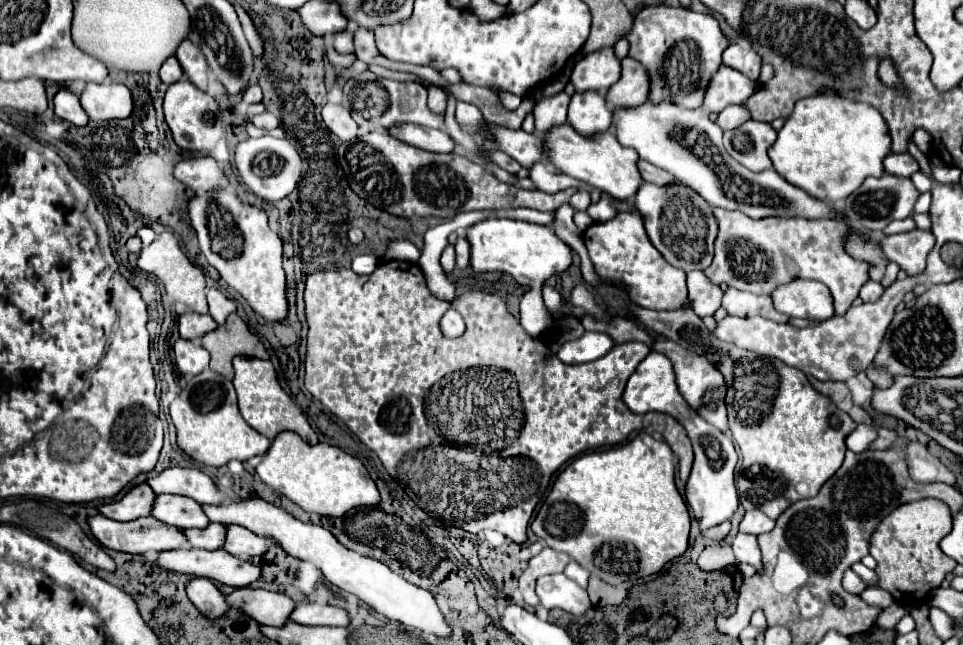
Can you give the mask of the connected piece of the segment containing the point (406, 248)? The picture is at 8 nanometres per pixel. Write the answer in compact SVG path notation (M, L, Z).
M393 240L389 246L387 246L387 252L385 252L385 260L409 260L409 262L417 262L421 256L421 252L409 242L409 240Z

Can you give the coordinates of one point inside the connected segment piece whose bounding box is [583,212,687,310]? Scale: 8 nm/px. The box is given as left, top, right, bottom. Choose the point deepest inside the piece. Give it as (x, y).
(621, 252)

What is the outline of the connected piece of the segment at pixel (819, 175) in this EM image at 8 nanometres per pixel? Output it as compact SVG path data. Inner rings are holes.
M817 94L795 104L793 114L769 148L775 170L793 186L829 204L845 200L867 176L885 172L883 158L891 152L891 136L879 110L837 94Z

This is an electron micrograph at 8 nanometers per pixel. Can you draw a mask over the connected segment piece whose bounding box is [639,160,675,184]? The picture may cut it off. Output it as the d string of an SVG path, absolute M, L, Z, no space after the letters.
M639 160L639 174L643 180L655 182L655 184L669 184L675 180L673 176L669 176L669 172L665 172L665 170L661 170L661 168L645 162L645 160Z

